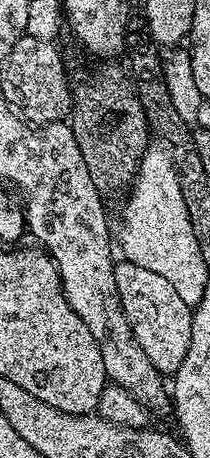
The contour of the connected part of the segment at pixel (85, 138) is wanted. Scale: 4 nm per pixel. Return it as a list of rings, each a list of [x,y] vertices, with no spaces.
[[[103,61],[84,79],[74,80],[71,88],[71,113],[69,126],[77,137],[77,149],[85,157],[85,169],[93,177],[93,185],[100,195],[122,196],[135,181],[139,162],[149,146],[149,120],[145,109],[135,94],[135,84],[111,61]]]

